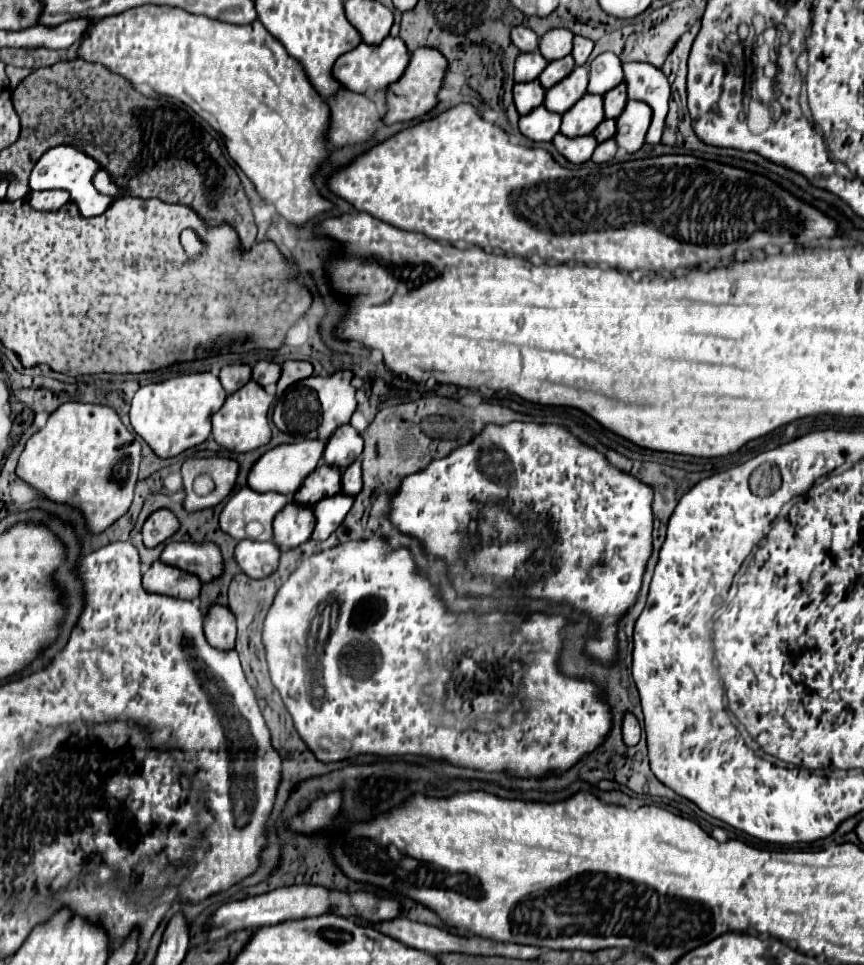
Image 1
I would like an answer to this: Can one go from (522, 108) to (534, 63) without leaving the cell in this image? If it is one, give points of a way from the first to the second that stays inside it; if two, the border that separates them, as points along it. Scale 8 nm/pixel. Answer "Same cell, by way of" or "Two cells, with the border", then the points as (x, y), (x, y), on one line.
Two cells, with the border (516, 83), (532, 82), (539, 79)

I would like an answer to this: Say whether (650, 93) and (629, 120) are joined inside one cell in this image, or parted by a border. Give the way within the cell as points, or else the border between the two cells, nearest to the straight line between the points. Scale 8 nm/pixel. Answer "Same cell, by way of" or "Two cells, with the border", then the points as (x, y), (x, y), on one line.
Two cells, with the border (628, 99), (640, 100), (641, 102), (644, 102), (645, 104), (648, 104), (651, 107), (652, 122), (649, 126), (647, 135), (645, 136), (645, 143)

